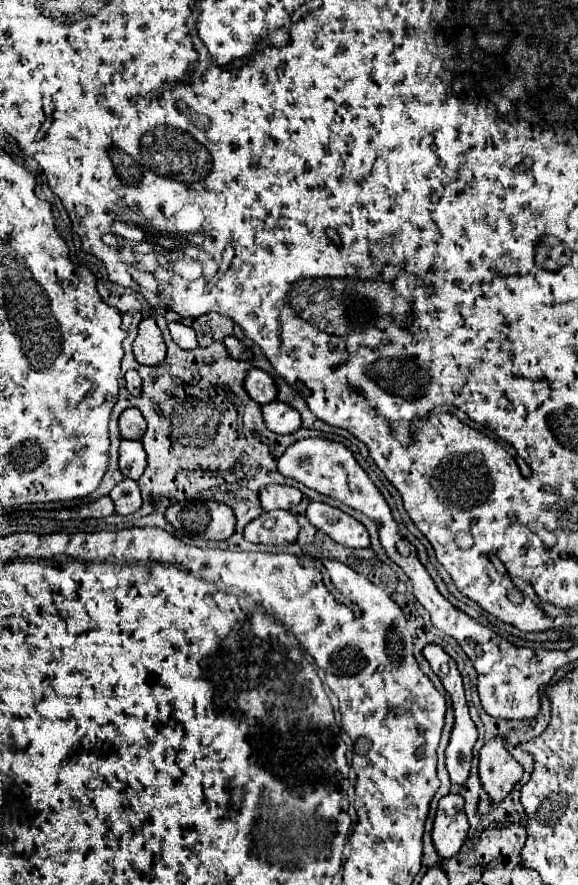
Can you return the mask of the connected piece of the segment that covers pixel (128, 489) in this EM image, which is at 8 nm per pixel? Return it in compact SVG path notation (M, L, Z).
M125 478L121 480L113 490L111 490L111 500L115 504L115 512L117 514L133 514L135 510L141 508L141 494L139 494L139 486L137 482Z

